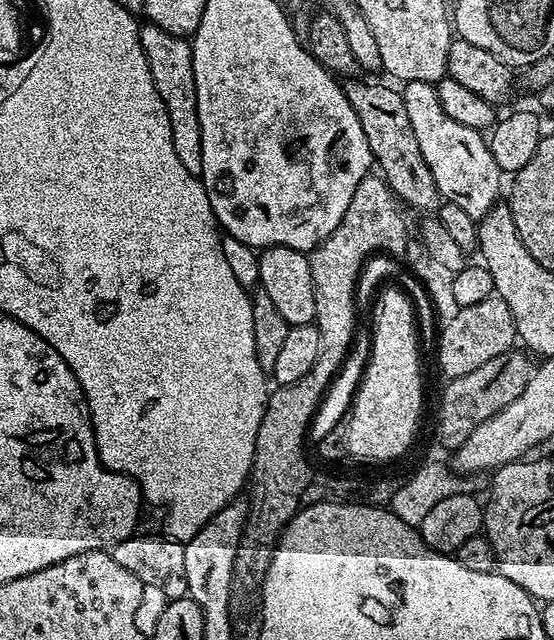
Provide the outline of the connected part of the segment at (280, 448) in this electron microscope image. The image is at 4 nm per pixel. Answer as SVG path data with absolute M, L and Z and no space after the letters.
M367 174L359 186L355 186L355 194L351 197L351 206L347 206L347 214L343 214L343 222L339 222L333 233L308 253L311 282L315 286L319 358L315 358L315 366L311 366L299 382L274 387L265 404L263 422L255 438L251 483L247 488L249 517L244 523L232 566L228 613L234 622L241 622L260 609L262 586L273 550L286 525L293 521L293 516L302 507L303 490L307 490L311 479L309 460L305 457L305 436L307 440L313 417L317 415L333 377L341 371L345 357L353 347L353 327L357 324L359 311L357 279L361 268L370 256L384 254L400 257L400 252L409 244L409 228L401 217L397 197L380 175L373 175Z

